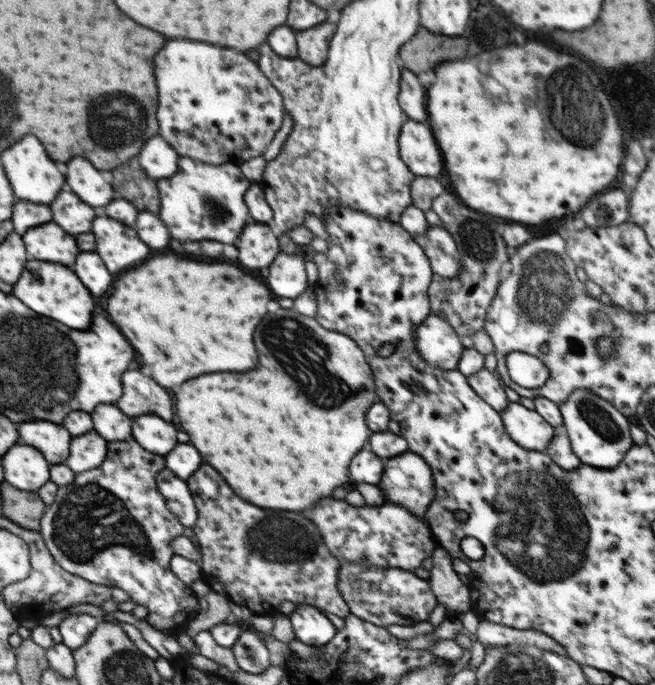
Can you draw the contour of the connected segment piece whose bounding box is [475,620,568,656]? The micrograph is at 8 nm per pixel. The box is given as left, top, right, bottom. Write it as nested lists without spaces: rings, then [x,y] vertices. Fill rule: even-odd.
[[[482,620],[479,622],[475,634],[477,640],[482,642],[485,647],[496,648],[496,646],[510,646],[510,644],[532,644],[532,646],[538,646],[540,650],[550,650],[556,654],[568,656],[559,642],[556,642],[551,636],[534,629],[518,630],[514,627]]]

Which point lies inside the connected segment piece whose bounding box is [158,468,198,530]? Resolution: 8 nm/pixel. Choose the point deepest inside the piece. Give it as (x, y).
(178, 496)

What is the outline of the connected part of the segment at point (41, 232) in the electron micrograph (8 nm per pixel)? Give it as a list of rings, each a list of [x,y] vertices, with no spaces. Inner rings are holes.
[[[48,222],[46,226],[38,226],[38,230],[30,230],[30,234],[24,234],[24,238],[26,238],[26,246],[30,246],[30,254],[34,254],[36,260],[62,262],[64,266],[68,266],[74,264],[80,252],[74,242],[74,236],[66,234],[54,222]]]

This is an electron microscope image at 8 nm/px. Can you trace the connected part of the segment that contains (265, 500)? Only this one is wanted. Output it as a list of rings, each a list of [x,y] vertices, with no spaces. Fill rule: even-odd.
[[[292,310],[270,312],[258,324],[258,334],[254,334],[260,356],[256,370],[204,374],[202,378],[194,378],[194,382],[186,382],[186,386],[176,390],[176,414],[192,446],[198,446],[198,450],[206,454],[206,462],[226,474],[226,482],[230,482],[242,498],[250,498],[250,502],[262,508],[298,512],[348,482],[350,460],[364,448],[364,440],[369,440],[373,433],[366,426],[364,416],[378,401],[378,396],[366,355],[353,338],[327,330],[314,317],[290,312]]]

